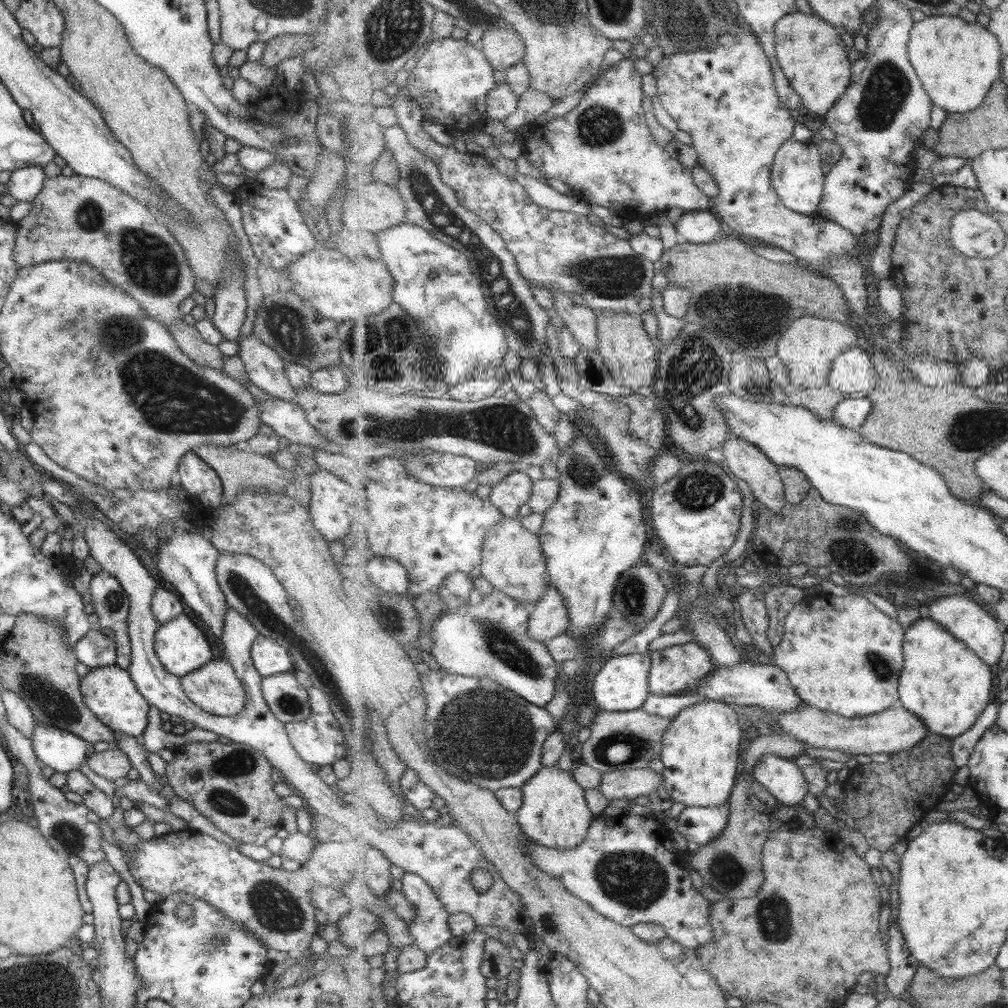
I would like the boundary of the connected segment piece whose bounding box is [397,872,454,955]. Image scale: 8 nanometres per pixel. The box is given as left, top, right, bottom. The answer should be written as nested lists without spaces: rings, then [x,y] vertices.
[[[405,872],[397,885],[397,895],[416,908],[416,918],[408,924],[418,948],[431,955],[452,940],[454,935],[448,921],[450,912],[422,876]]]

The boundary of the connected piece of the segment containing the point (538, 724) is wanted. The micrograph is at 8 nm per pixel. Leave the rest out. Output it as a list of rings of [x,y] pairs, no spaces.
[[[430,670],[426,674],[422,674],[424,691],[426,699],[428,700],[428,716],[426,716],[426,729],[425,734],[427,737],[427,746],[429,752],[432,753],[434,759],[443,767],[447,772],[453,776],[461,777],[463,780],[478,784],[481,788],[488,788],[494,793],[500,788],[519,788],[523,787],[529,779],[532,779],[542,768],[542,756],[544,753],[544,745],[549,735],[556,731],[555,725],[557,718],[548,711],[547,708],[541,708],[528,700],[525,697],[519,696],[516,692],[505,688],[495,680],[490,678],[477,678],[476,676],[463,676],[453,674],[442,670]]]

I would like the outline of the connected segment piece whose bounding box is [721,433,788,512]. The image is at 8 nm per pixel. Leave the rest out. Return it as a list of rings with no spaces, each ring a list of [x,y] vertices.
[[[732,433],[728,442],[723,444],[725,468],[736,478],[742,479],[750,487],[757,504],[765,505],[773,512],[782,512],[785,508],[786,500],[784,482],[778,472],[778,466],[767,457],[763,451],[752,442],[747,442]]]

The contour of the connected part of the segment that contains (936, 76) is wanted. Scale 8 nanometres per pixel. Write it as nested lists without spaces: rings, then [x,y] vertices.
[[[959,16],[925,17],[911,30],[909,58],[933,102],[947,114],[965,114],[983,106],[985,96],[1002,79],[1004,53],[997,36]]]

